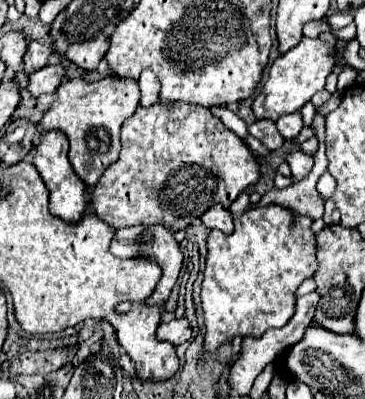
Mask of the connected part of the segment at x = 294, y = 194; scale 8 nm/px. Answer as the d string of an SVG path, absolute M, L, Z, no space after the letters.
M317 113L311 127L315 127L315 135L319 137L319 151L315 153L315 165L313 165L311 173L303 181L299 181L299 183L295 183L291 187L271 189L269 193L265 193L261 197L261 201L257 205L251 203L249 208L277 203L281 207L293 209L295 213L311 217L311 219L321 219L323 217L325 199L319 195L316 185L321 175L327 171L328 166L328 159L325 157L325 145L323 145L323 139L325 139L325 117L321 117Z

